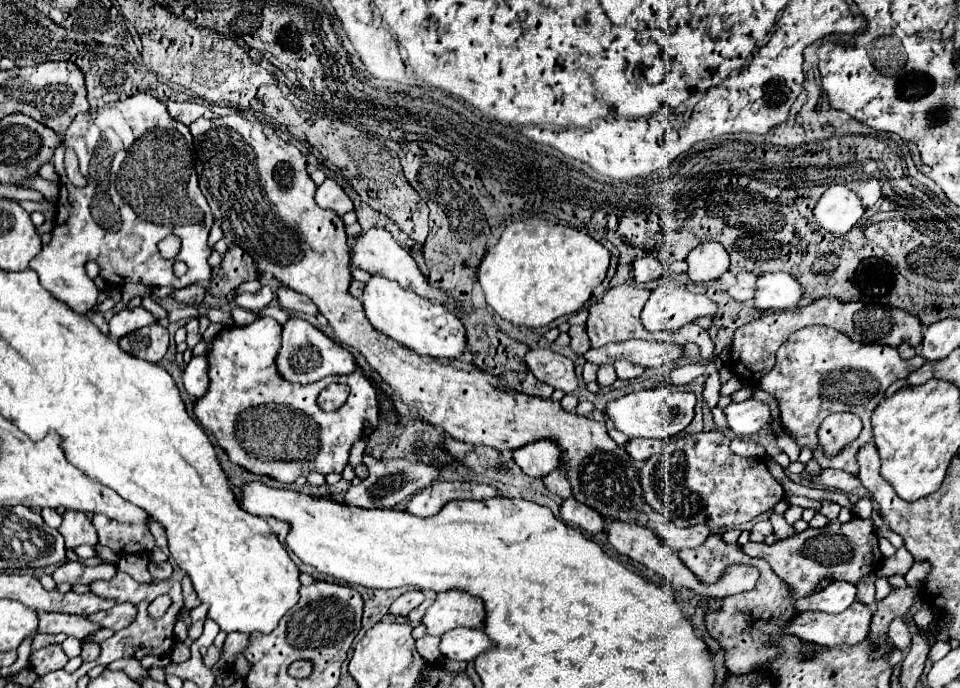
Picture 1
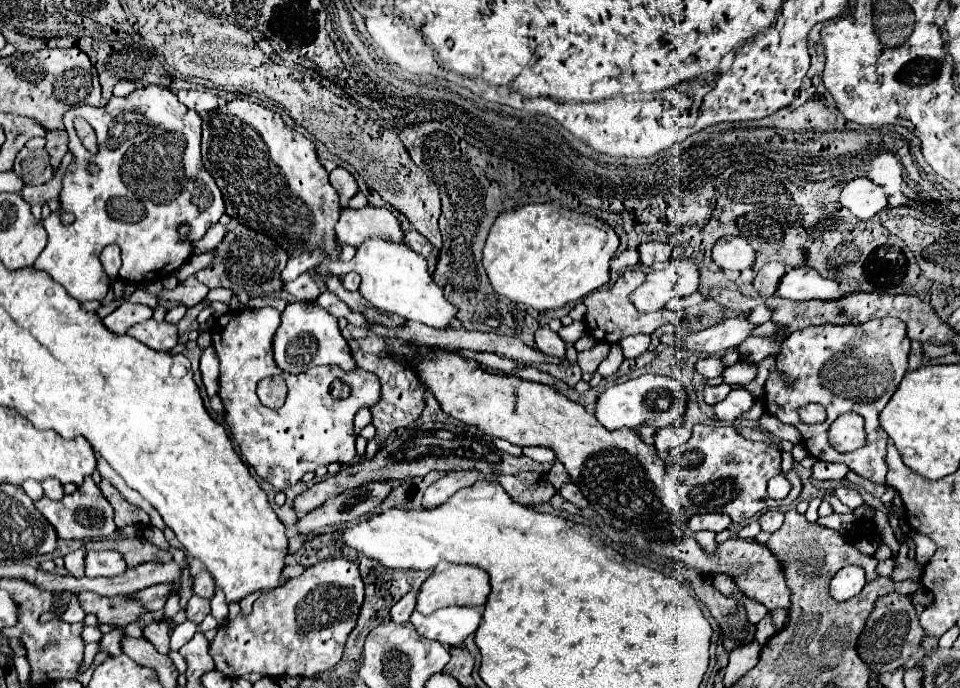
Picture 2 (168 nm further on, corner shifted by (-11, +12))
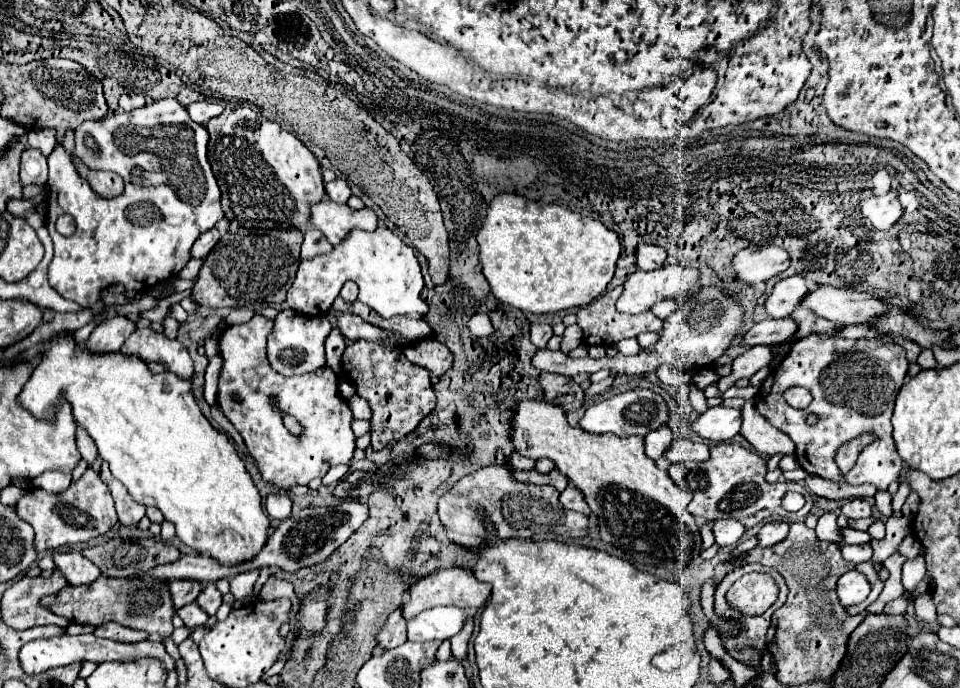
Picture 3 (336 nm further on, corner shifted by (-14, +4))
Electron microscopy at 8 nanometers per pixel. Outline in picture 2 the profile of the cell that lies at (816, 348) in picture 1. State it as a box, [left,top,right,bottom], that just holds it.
[764,318,910,486]

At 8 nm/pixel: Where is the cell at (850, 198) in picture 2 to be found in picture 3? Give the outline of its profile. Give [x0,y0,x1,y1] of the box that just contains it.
[859,192,903,230]

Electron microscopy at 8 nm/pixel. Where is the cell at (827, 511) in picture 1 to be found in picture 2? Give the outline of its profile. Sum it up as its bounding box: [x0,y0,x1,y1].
[834,488,864,510]

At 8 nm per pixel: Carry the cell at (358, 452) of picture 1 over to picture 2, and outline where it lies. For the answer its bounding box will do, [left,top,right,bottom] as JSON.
[354,408,372,434]

